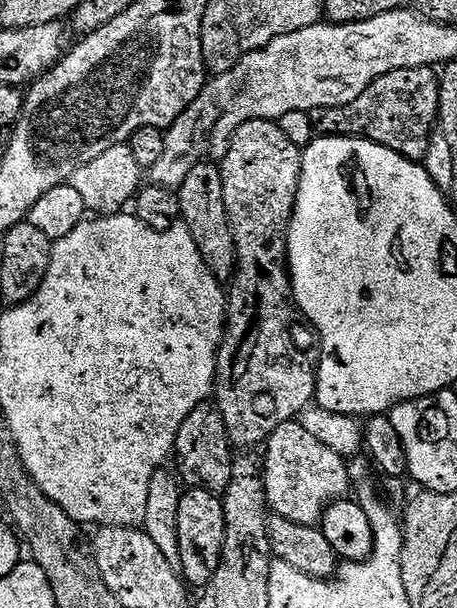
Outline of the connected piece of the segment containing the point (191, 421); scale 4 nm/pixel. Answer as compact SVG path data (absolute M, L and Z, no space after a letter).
M204 405L193 409L193 413L185 417L175 438L173 463L179 466L178 478L183 483L187 482L188 488L222 496L227 490L235 464L231 451L233 452L233 444L227 435L225 421L221 417L219 408L214 405Z

